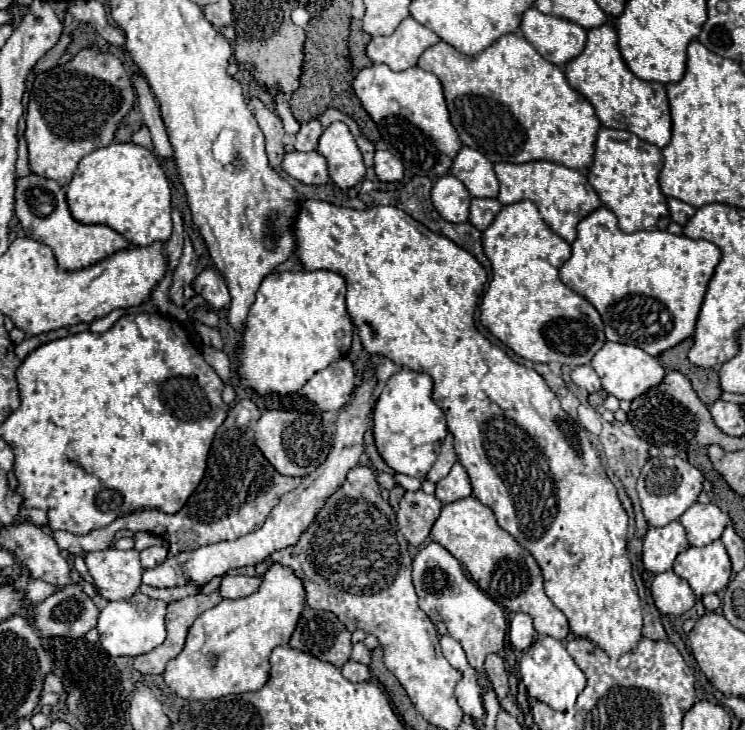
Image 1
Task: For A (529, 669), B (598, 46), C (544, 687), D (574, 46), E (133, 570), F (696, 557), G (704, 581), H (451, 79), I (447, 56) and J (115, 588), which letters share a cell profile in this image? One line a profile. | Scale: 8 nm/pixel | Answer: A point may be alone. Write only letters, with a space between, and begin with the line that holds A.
A C
B
D
E J
F G
H I

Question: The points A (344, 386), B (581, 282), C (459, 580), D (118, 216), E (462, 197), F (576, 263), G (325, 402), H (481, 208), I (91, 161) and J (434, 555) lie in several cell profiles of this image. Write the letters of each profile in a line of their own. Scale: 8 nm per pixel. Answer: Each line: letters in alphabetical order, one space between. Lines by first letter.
A G
B F
C J
D I
E
H

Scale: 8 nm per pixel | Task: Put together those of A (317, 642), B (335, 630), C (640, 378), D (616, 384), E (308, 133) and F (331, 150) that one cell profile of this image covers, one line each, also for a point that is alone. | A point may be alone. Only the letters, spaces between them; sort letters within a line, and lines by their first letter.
A B
C D
E
F

